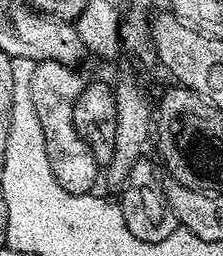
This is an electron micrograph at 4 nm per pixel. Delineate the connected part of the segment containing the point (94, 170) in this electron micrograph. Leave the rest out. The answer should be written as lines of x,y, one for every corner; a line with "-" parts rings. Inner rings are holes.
40,62
32,76
32,108
36,108
36,116
40,120
40,128
44,128
44,148
48,152
48,164
52,164
52,176
64,188
73,194
88,194
95,189
98,178
100,182
100,163
92,156
88,144
76,132
74,109
76,100
80,100
82,89
86,87
87,79
78,75
73,66
65,66
59,62

